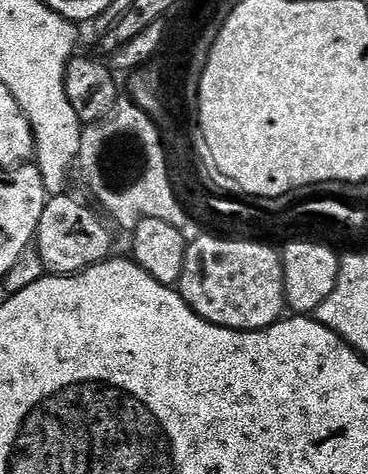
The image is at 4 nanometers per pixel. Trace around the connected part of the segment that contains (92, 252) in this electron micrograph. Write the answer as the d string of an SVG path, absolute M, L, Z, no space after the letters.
M71 193L48 198L41 213L41 221L37 225L33 244L41 253L41 261L45 265L47 275L75 275L86 267L104 263L106 259L112 258L111 246L114 245L115 239L107 228L108 220L94 206L91 207L86 207L81 200L74 199Z

